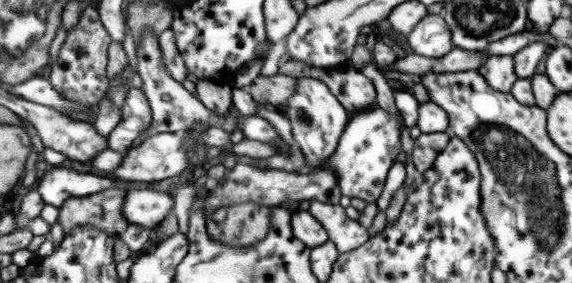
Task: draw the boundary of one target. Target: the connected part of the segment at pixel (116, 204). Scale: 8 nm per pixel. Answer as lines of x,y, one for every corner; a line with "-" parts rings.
108,189
104,193
66,201
58,215
64,235
72,232
77,225
93,225
110,235
121,237
130,224
123,212
128,193
126,189

